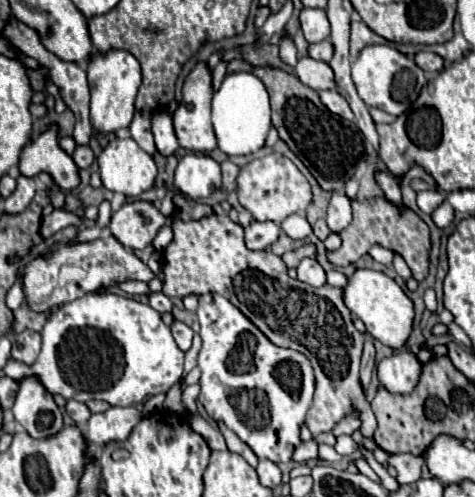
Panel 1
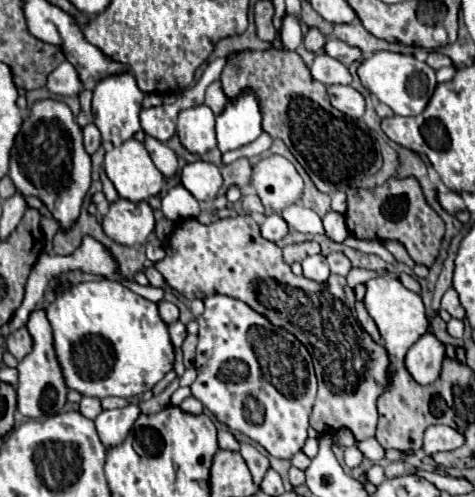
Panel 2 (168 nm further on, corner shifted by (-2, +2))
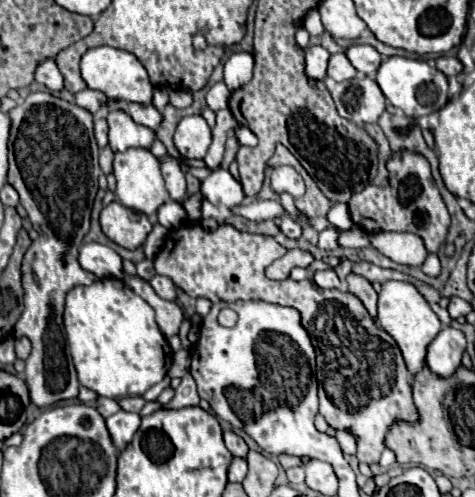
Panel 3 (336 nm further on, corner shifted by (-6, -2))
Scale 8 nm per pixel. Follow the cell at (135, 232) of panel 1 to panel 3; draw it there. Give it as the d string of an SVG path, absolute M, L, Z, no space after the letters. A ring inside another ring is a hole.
M120 202L104 206L100 214L102 232L126 250L136 250L144 244L146 236L152 232L152 224L146 214L134 212Z

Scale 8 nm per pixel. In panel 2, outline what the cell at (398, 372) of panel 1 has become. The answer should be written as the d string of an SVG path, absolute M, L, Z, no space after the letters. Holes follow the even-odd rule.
M426 332L406 354L406 368L418 384L432 384L440 376L442 360L446 356L444 344Z

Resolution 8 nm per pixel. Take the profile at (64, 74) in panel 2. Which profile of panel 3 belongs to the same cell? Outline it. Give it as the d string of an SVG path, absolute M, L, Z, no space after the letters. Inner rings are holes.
M46 60L44 64L40 64L40 68L36 68L36 82L44 84L50 92L64 90L64 76L54 60Z

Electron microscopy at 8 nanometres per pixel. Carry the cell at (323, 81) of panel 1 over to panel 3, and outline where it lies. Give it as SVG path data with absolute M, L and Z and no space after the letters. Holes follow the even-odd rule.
M332 54L328 62L328 76L336 82L352 80L356 76L356 68L350 64L346 54Z

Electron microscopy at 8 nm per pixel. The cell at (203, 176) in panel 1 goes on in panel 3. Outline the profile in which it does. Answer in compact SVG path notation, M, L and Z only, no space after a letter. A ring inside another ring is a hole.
M214 170L208 178L200 182L200 196L214 206L234 208L244 200L242 186L232 178L228 170Z

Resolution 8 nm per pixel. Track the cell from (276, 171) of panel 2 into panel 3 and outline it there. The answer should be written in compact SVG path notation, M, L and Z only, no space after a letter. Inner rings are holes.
M276 166L270 176L270 186L276 194L288 192L294 198L304 194L304 180L292 166Z

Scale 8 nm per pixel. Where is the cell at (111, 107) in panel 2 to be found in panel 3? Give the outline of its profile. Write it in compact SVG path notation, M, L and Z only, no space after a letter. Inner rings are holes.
M108 110L106 114L110 126L110 148L112 152L124 152L128 148L150 148L156 134L150 128L136 124L124 110Z

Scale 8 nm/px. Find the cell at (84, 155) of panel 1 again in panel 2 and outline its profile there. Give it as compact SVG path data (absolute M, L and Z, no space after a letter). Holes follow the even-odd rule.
M88 124L84 128L84 146L86 146L86 152L94 154L100 148L100 144L102 144L102 140L100 140L100 132L98 132L96 124Z

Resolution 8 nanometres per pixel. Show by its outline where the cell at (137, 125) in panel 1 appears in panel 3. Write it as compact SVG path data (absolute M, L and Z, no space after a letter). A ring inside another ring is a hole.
M170 156L158 158L158 160L160 160L160 170L166 180L166 188L170 192L170 198L176 202L182 202L186 198L186 180L184 180L184 172L182 172L180 164Z

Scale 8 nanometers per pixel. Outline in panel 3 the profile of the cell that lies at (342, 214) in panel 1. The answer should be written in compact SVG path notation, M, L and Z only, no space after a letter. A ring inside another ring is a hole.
M324 228L324 230L320 232L320 242L318 242L318 246L320 246L322 250L338 250L338 248L340 248L338 238L340 238L340 230L336 230L336 228Z

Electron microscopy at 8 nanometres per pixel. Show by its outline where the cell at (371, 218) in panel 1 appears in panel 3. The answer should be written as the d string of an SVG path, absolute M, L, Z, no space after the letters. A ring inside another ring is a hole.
M402 152L392 156L392 160L388 162L388 170L390 170L388 186L384 188L368 186L350 198L348 206L350 206L352 222L368 234L376 234L376 232L416 234L422 238L428 254L438 252L440 244L446 240L446 234L448 234L450 214L432 180L428 162L420 154Z

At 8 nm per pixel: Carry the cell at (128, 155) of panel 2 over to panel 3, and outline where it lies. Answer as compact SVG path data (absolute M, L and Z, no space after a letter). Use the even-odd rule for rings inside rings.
M128 148L128 152L118 152L114 158L114 176L116 176L116 196L126 208L132 208L136 212L144 212L150 216L170 198L164 186L164 178L160 174L158 158L146 148Z

